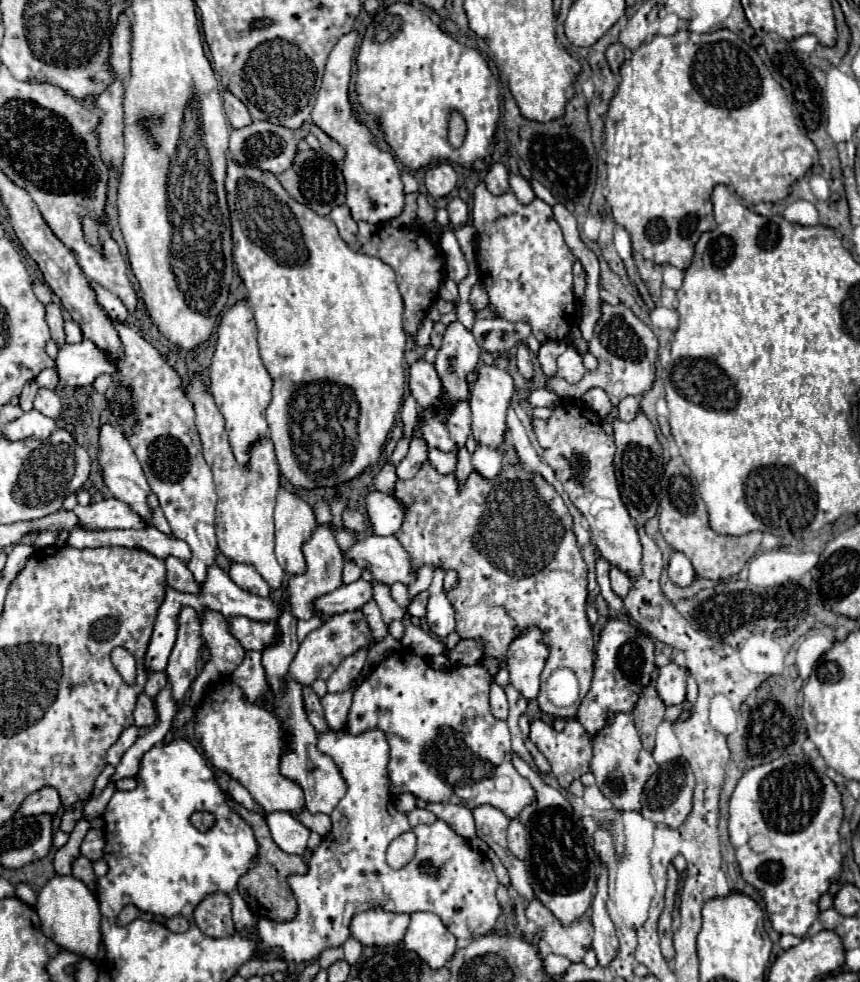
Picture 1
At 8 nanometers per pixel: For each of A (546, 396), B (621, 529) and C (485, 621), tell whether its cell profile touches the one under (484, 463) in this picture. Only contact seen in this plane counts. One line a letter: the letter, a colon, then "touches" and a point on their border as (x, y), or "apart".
A: apart
B: apart
C: touches (486, 477)

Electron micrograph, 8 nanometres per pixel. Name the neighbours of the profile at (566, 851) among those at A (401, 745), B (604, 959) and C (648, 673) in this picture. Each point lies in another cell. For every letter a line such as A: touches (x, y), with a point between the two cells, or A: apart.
A: touches (524, 777)
B: touches (593, 894)
C: apart

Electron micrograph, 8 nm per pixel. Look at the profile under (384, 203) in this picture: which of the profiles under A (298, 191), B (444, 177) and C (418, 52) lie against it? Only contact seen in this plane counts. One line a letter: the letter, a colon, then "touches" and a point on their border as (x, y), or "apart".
A: touches (344, 182)
B: apart
C: touches (394, 156)

